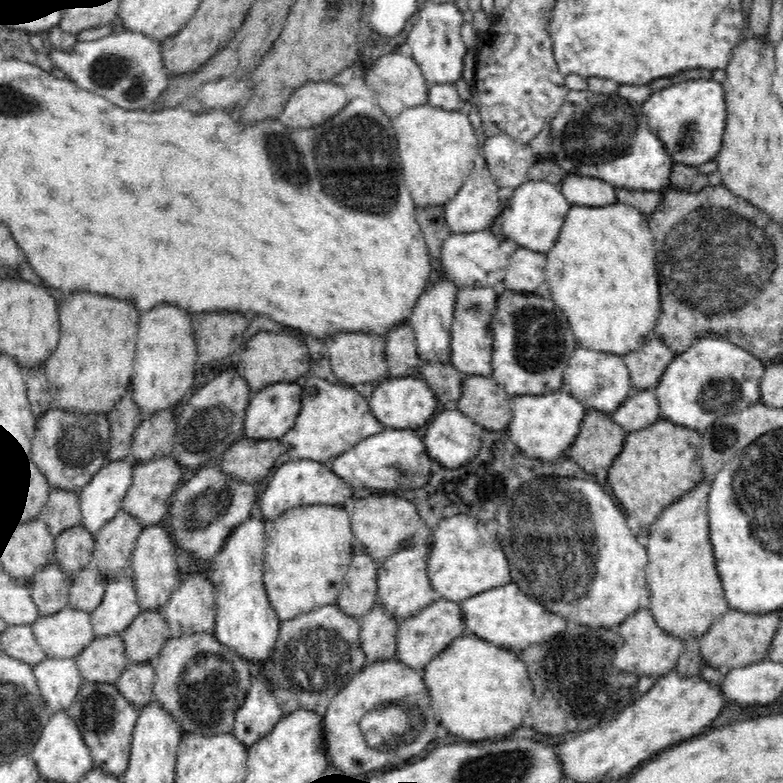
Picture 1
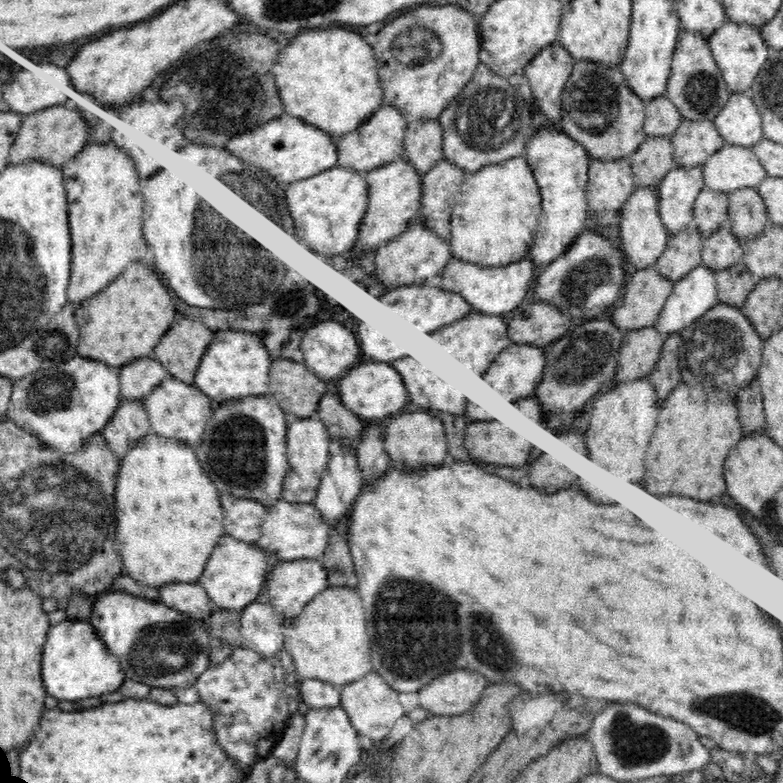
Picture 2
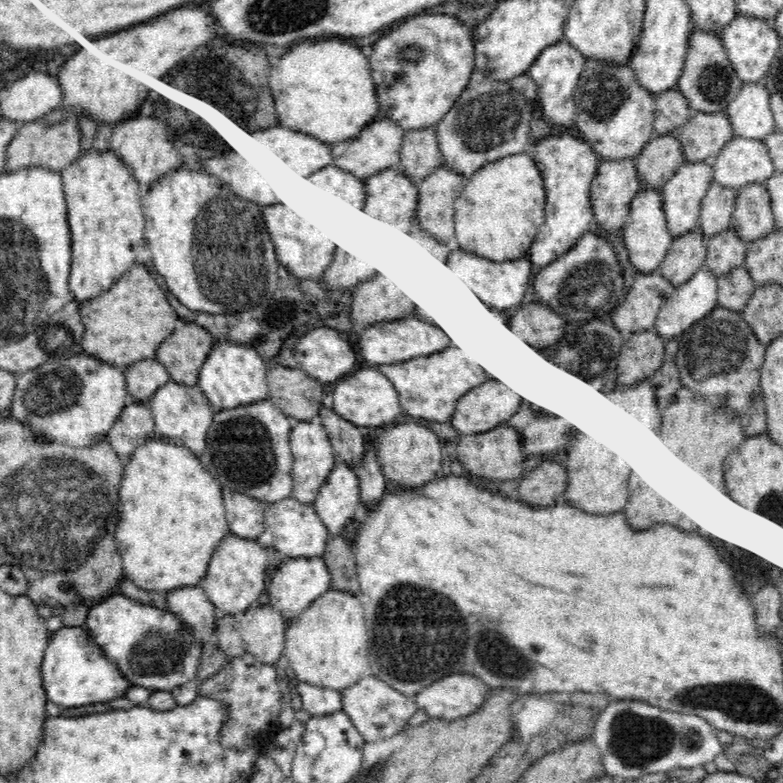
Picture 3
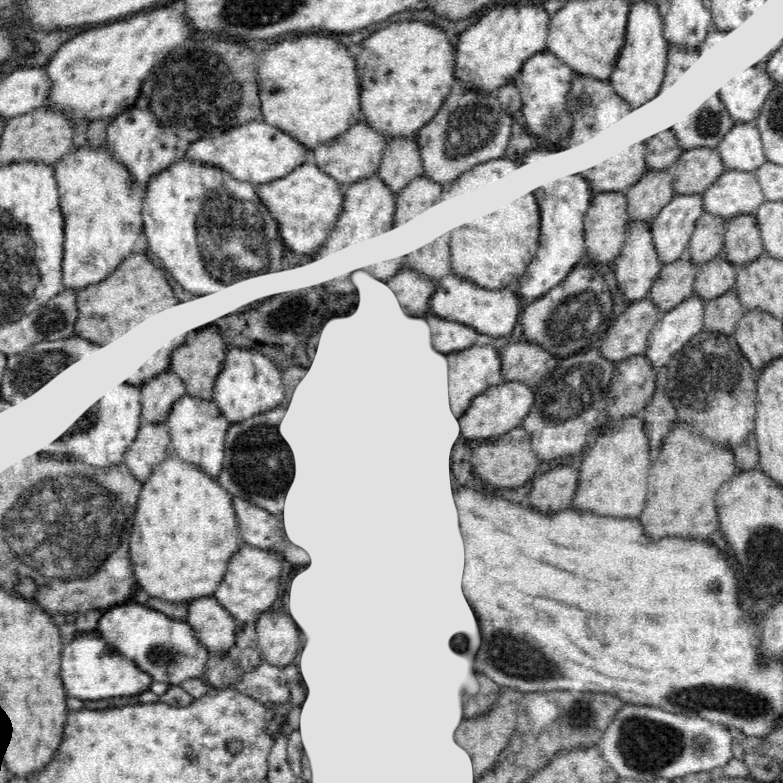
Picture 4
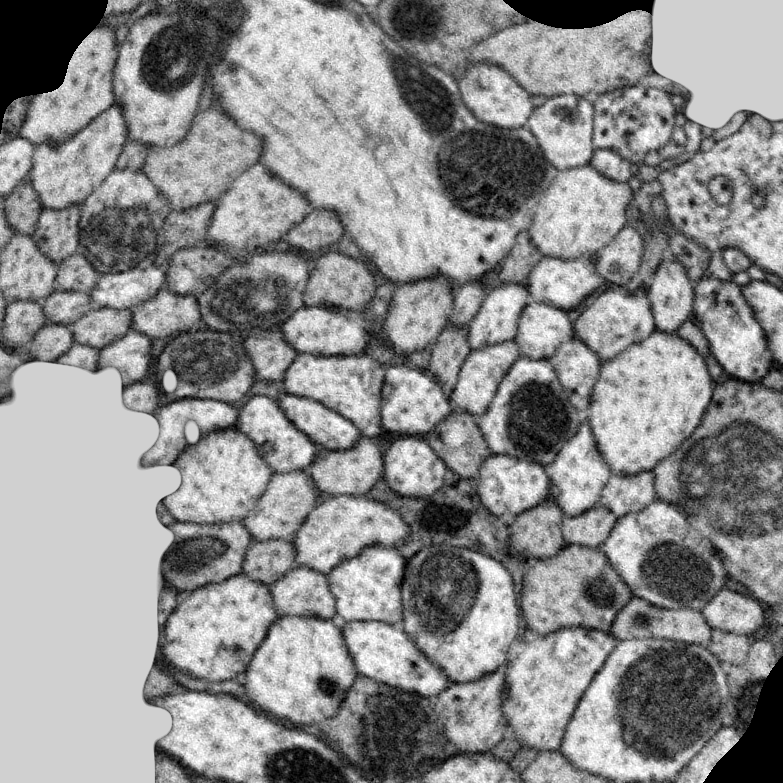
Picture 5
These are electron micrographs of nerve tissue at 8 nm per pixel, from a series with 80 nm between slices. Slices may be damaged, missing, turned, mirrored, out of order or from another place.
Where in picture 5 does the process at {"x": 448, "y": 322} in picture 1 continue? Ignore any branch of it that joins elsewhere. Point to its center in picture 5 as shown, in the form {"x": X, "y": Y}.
{"x": 496, "y": 320}

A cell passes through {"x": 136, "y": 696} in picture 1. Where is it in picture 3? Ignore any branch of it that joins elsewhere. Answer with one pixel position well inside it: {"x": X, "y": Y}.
{"x": 672, "y": 110}

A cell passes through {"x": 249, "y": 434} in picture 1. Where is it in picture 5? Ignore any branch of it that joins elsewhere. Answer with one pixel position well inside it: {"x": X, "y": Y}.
{"x": 334, "y": 330}

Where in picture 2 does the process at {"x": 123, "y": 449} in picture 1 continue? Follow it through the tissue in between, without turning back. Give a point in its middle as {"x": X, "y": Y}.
{"x": 666, "y": 377}

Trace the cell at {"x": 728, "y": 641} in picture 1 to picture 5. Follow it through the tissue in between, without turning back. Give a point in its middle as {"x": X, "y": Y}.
{"x": 550, "y": 779}

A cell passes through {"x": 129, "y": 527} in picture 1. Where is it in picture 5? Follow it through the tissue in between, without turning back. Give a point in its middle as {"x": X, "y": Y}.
{"x": 98, "y": 327}

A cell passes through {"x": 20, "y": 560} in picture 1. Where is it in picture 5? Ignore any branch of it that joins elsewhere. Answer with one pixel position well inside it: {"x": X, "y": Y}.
{"x": 25, "y": 271}

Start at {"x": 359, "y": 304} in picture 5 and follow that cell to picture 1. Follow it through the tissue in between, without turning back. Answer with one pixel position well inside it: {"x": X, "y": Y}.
{"x": 269, "y": 357}

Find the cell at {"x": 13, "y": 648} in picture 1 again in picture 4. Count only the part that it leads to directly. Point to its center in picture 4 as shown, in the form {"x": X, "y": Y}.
{"x": 777, "y": 181}

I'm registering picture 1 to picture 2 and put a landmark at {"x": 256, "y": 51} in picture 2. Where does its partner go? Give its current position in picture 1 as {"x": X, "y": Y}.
{"x": 552, "y": 713}

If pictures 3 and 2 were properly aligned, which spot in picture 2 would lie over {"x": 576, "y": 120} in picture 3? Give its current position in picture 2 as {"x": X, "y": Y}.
{"x": 570, "y": 128}

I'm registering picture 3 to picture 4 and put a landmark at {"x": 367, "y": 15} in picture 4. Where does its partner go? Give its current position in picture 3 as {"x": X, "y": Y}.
{"x": 381, "y": 20}

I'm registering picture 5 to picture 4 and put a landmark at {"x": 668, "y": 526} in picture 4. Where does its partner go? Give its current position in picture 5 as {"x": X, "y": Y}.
{"x": 232, "y": 143}

